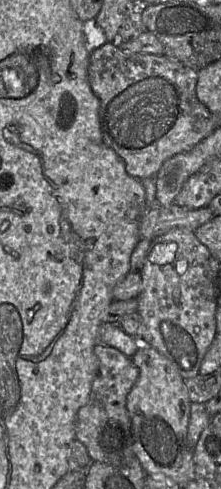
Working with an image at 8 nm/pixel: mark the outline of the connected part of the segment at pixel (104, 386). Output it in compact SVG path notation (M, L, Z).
M98 342L94 346L94 353L98 358L99 369L91 387L88 402L79 409L76 416L76 438L86 447L90 458L94 462L103 462L114 466L121 466L127 457L132 457L133 436L132 423L127 410L127 397L139 377L139 369L132 359L116 348Z

